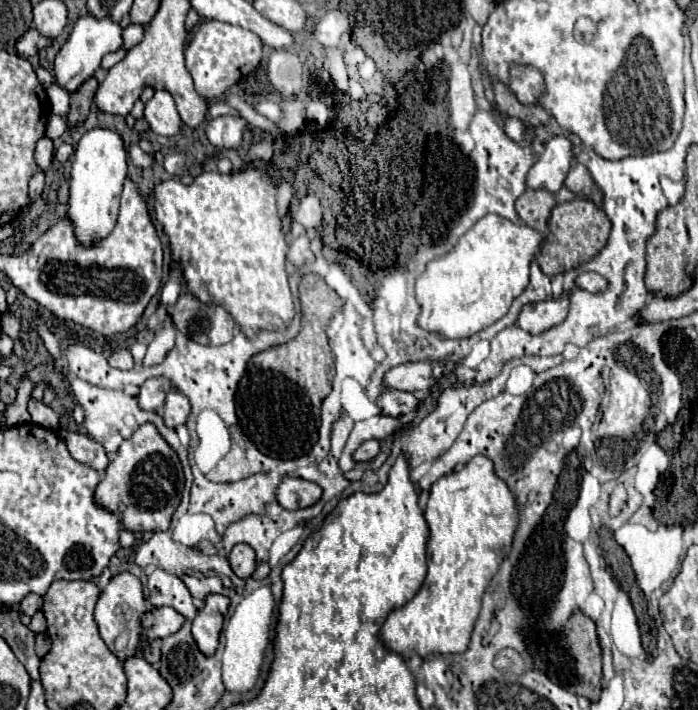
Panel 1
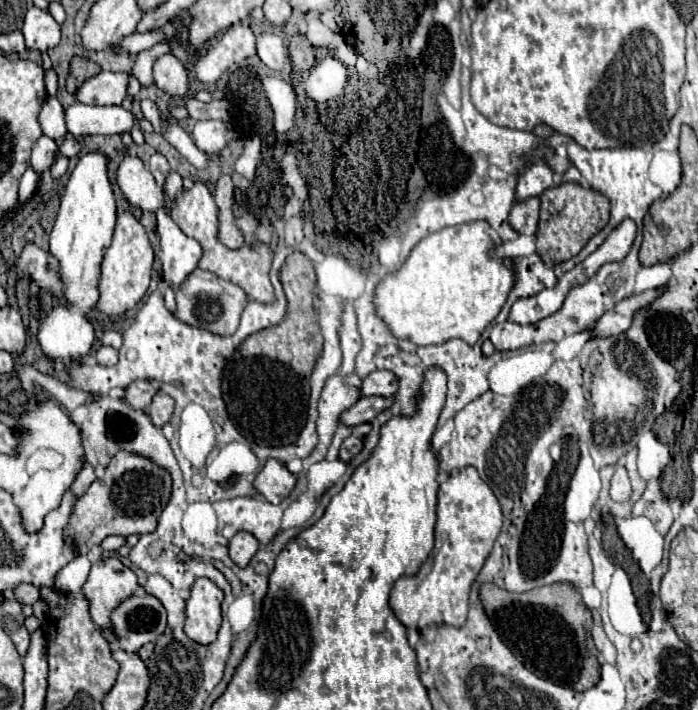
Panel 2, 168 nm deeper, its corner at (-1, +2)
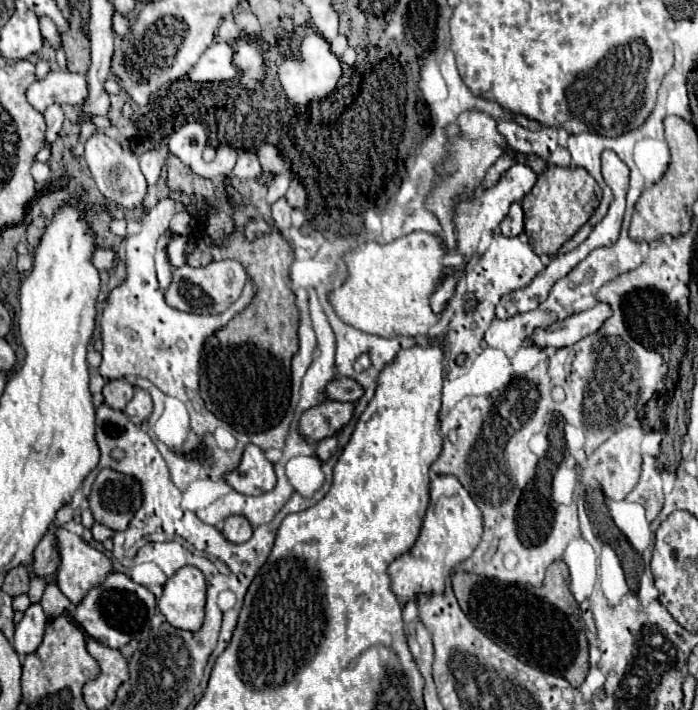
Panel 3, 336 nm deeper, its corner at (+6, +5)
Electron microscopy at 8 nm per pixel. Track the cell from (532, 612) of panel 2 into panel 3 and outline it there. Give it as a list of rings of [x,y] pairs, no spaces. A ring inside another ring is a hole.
[[[554,561],[548,567],[546,579],[540,587],[508,585],[498,579],[456,571],[452,575],[452,589],[460,609],[496,645],[546,673],[568,679],[572,687],[584,683],[588,675],[586,625],[570,591],[570,573],[564,561]]]

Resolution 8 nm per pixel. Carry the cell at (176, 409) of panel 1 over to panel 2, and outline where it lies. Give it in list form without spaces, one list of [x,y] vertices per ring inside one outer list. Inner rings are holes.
[[[157,392],[157,396],[153,398],[153,402],[151,402],[147,412],[149,412],[153,424],[157,428],[161,428],[163,424],[167,424],[171,420],[173,410],[175,410],[175,400],[169,394],[165,394],[165,392]]]

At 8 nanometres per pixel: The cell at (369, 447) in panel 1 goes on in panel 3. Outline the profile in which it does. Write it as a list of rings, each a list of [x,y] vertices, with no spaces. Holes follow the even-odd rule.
[[[328,437],[328,439],[322,439],[318,445],[316,445],[316,457],[320,459],[320,461],[326,461],[334,451],[336,451],[336,447],[338,447],[338,441],[336,441],[336,437]]]

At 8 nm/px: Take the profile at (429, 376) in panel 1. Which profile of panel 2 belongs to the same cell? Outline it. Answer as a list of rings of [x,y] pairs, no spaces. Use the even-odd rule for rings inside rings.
[[[377,370],[371,372],[361,386],[363,396],[393,396],[393,392],[397,392],[397,376],[393,376],[393,372],[385,372],[385,370]]]

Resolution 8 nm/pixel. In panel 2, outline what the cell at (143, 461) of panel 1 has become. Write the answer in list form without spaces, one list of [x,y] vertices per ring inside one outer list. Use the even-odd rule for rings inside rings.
[[[117,452],[103,478],[95,480],[89,490],[77,500],[75,510],[69,518],[67,536],[73,538],[77,550],[83,552],[95,544],[101,544],[103,538],[111,534],[131,536],[131,534],[147,534],[157,530],[157,520],[163,512],[163,504],[167,506],[171,496],[171,476],[165,468],[153,464],[153,460],[145,460],[145,456],[137,456],[135,452]]]

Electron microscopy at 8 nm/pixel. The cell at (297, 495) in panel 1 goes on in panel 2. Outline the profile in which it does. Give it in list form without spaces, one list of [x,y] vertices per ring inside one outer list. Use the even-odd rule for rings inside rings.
[[[267,460],[261,472],[255,478],[255,488],[263,494],[271,504],[281,504],[297,484],[297,478],[277,460]]]

